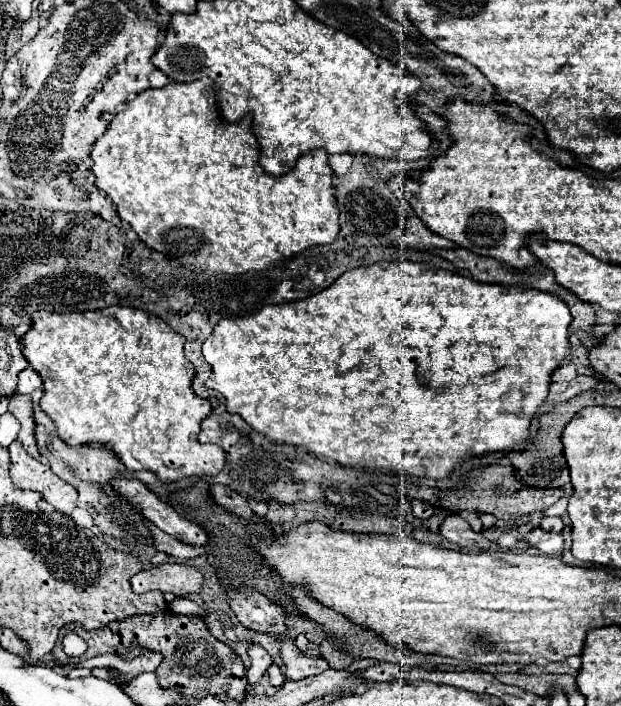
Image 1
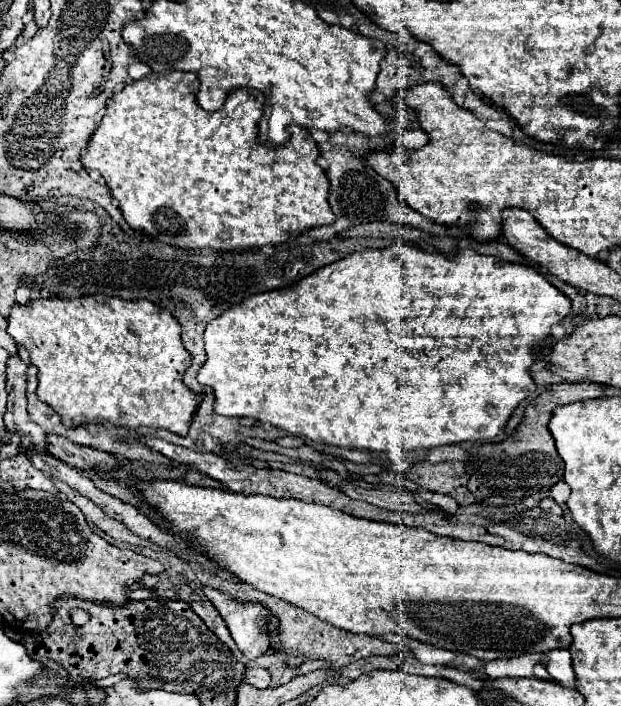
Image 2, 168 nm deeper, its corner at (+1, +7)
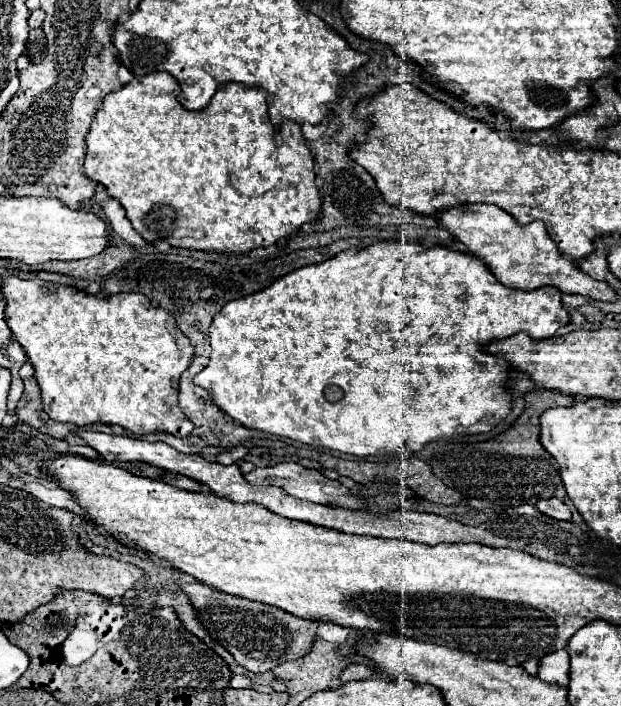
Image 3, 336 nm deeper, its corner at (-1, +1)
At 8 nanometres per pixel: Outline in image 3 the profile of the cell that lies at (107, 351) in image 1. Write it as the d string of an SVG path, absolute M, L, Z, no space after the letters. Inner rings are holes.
M3 276L1 288L7 300L5 322L35 368L43 410L49 418L77 426L89 426L95 422L121 426L137 436L149 432L169 432L185 438L191 434L193 422L179 408L177 392L179 376L189 368L193 348L167 310L151 306L143 294L111 294L97 298L69 286L43 282L39 278L19 280L15 276Z

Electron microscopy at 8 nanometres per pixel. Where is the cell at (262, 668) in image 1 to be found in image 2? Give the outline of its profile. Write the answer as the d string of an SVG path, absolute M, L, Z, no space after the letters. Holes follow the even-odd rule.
M203 586L203 592L225 620L241 654L253 660L271 648L267 626L271 610L267 606L257 602L239 602L237 598L209 586Z

